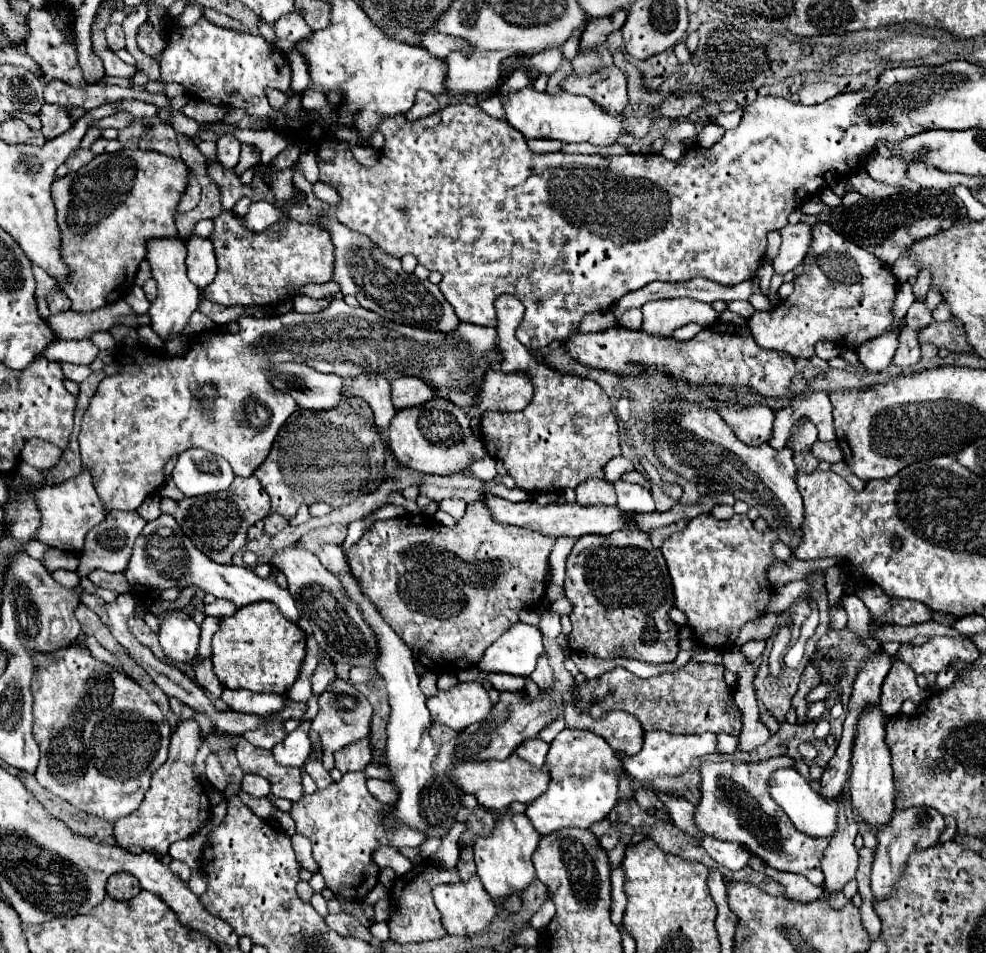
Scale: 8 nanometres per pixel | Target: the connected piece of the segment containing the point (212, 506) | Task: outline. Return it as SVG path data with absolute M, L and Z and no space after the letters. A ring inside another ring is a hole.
M236 477L234 485L226 493L216 493L208 497L192 497L184 501L172 501L168 497L160 497L160 511L168 513L176 519L176 523L182 527L184 535L212 561L218 561L220 565L228 565L236 551L240 551L246 545L246 531L256 521L264 519L270 513L270 497L262 489L260 481L250 477Z

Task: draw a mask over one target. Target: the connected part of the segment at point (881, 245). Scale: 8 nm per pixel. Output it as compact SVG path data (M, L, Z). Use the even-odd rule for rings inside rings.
M922 189L918 193L896 193L892 197L862 197L850 207L838 207L830 213L830 207L820 201L818 195L808 197L800 207L806 215L822 215L822 219L832 225L836 233L854 241L868 253L876 255L880 261L894 265L906 251L926 237L932 237L940 231L948 231L954 223L966 217L964 203L952 191Z

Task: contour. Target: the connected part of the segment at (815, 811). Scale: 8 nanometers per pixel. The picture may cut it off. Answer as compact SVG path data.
M778 769L776 773L772 773L768 789L772 799L784 809L794 827L804 835L816 839L816 837L832 837L838 831L838 809L828 801L824 801L818 793L814 793L808 781L796 769Z

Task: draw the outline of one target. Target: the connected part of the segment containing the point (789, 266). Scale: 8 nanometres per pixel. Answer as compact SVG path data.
M806 223L786 225L780 231L780 235L782 235L782 247L778 257L772 261L772 267L776 273L784 275L804 261L812 243L812 227Z

